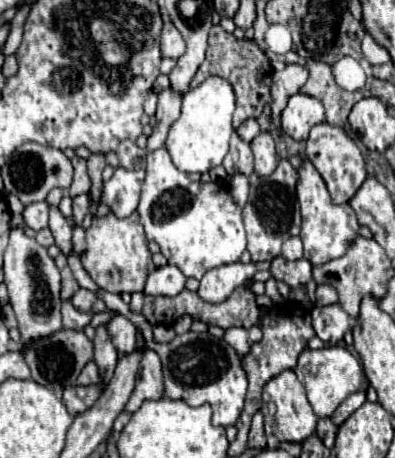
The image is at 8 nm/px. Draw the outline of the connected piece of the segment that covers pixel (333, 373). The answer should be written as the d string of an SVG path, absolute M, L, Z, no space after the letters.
M328 346L322 350L304 350L298 358L298 364L294 368L298 380L304 384L308 402L312 404L318 418L328 418L334 414L334 410L356 390L360 390L362 382L362 368L358 360L340 346Z

